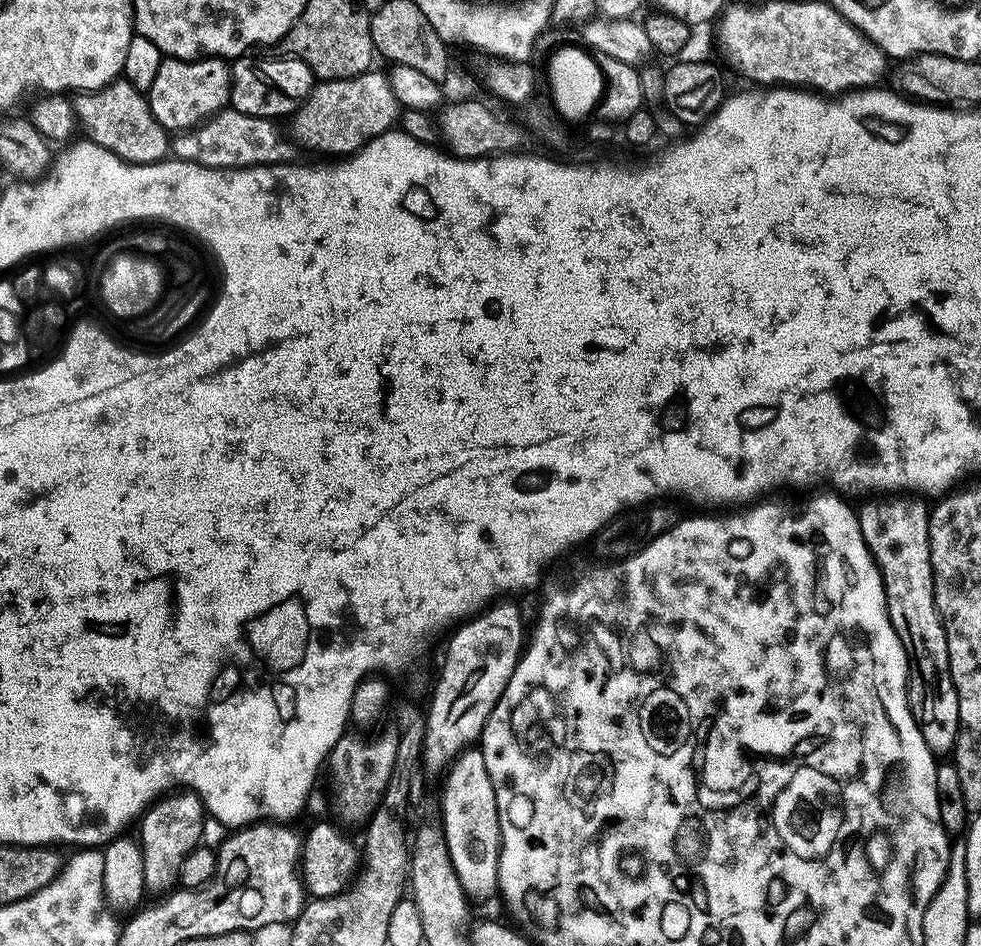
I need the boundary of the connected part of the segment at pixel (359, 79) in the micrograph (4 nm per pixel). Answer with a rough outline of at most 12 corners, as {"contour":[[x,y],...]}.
{"contour":[[387,75],[321,80],[291,117],[344,158],[401,119]]}

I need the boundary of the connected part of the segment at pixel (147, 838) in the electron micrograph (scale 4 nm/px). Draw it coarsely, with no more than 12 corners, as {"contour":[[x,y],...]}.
{"contour":[[172,790],[139,817],[145,889],[179,881],[201,847],[204,801]]}

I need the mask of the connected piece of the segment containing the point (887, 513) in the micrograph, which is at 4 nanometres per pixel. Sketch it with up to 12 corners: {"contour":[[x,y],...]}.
{"contour":[[859,505],[908,655],[908,704],[933,754],[960,729],[934,602],[930,508]]}

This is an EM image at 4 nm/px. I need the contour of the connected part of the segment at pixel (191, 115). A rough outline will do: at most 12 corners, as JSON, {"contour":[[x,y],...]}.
{"contour":[[220,58],[161,59],[148,105],[169,133],[229,107]]}

